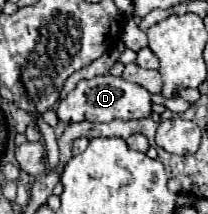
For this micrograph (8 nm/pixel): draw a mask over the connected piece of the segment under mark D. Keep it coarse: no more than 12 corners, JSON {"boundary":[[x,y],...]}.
{"boundary":[[113,75],[81,79],[57,103],[65,125],[143,119],[151,99]]}

